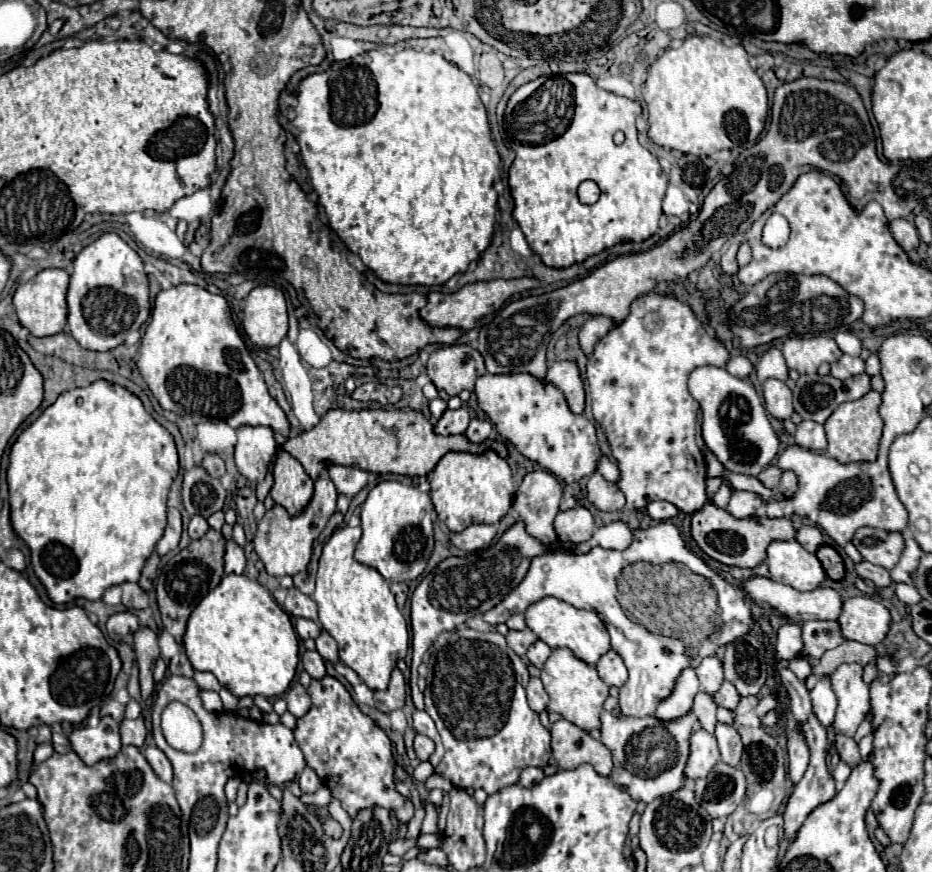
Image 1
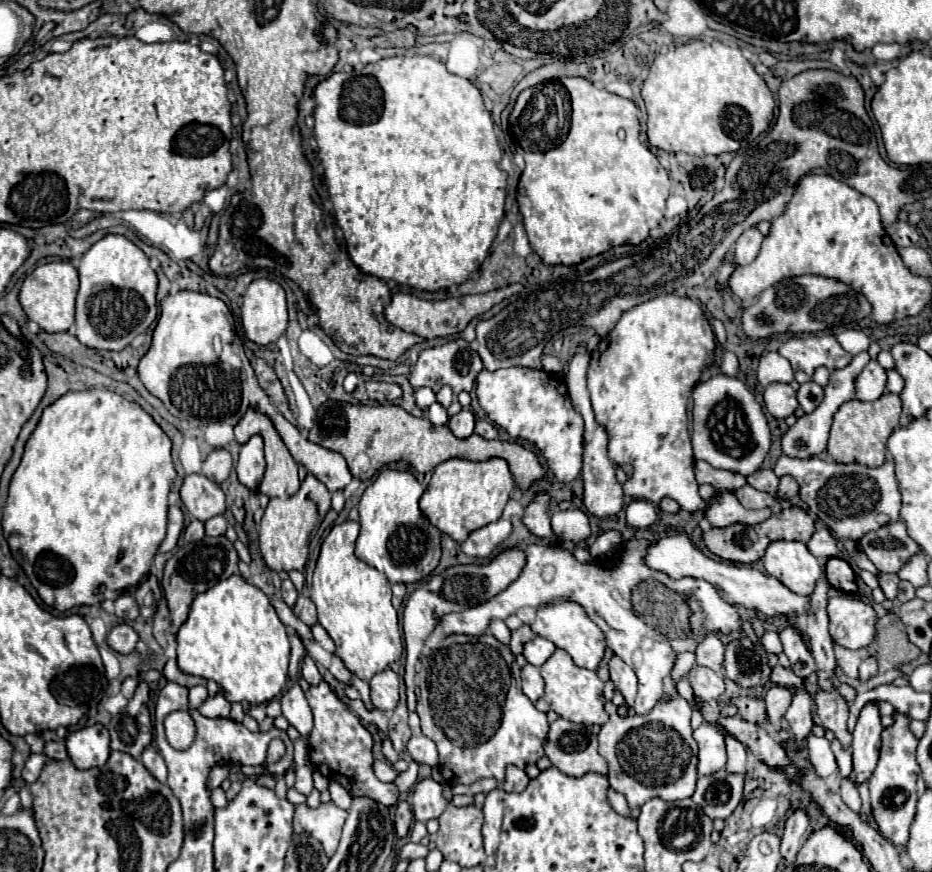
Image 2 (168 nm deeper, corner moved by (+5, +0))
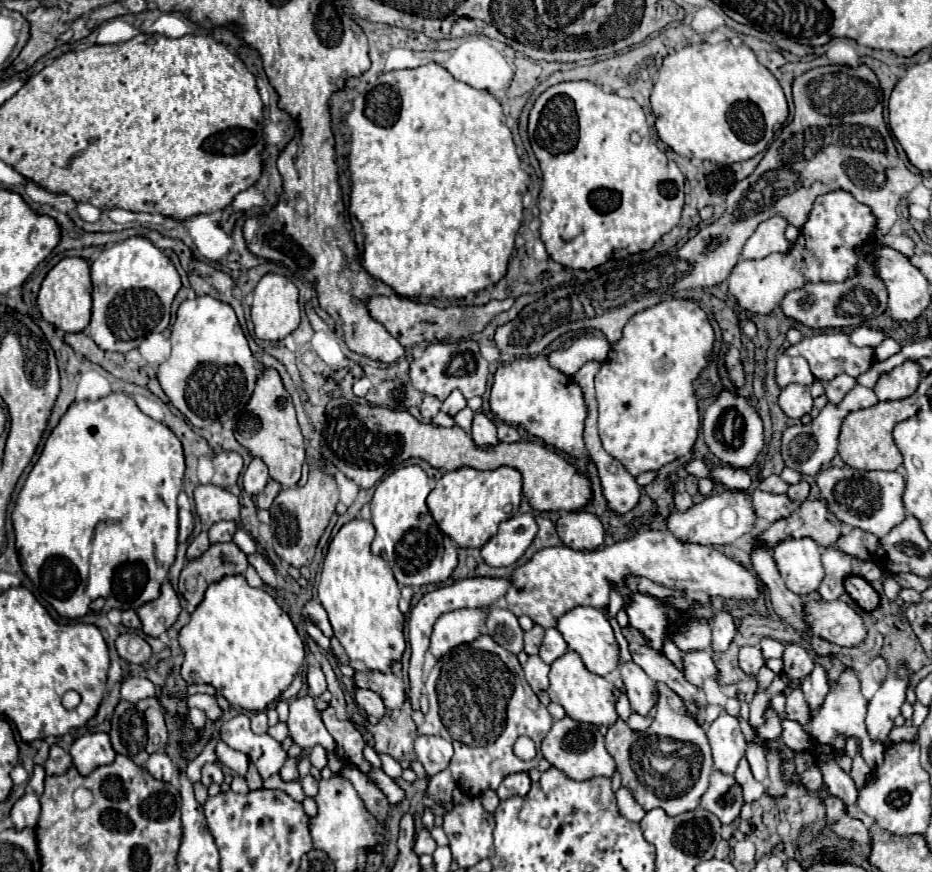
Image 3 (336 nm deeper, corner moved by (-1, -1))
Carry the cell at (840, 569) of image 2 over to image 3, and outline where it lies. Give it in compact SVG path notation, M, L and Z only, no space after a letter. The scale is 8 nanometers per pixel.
M849 576L845 580L845 588L849 592L849 596L857 602L859 608L863 608L865 612L873 612L879 606L879 594L873 590L873 586L869 582L865 582L859 576Z

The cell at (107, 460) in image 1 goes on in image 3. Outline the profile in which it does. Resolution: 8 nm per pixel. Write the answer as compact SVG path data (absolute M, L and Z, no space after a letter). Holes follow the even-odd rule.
M113 392L97 402L85 400L85 402L75 402L69 406L69 410L59 420L57 428L47 438L45 448L43 448L37 464L29 472L27 482L25 482L23 490L19 492L15 510L11 514L21 566L25 570L25 574L31 578L31 582L39 588L41 598L47 600L57 610L59 616L65 616L71 620L81 618L89 612L91 600L107 598L109 594L111 594L111 608L117 608L117 610L139 610L143 604L147 604L159 596L161 582L167 578L169 568L173 566L175 554L177 554L177 494L183 490L183 472L185 472L185 460L183 460L183 448L181 448L179 438L163 422L157 422L157 420L149 418L147 414L143 414L137 408L135 400L131 396L127 396L125 392ZM127 566L129 568L133 566L133 582L123 582L123 578L127 578L127 574L123 572L123 570L127 570Z

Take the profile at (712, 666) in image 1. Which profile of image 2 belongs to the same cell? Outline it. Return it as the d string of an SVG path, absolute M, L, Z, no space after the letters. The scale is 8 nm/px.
M707 635L701 643L699 643L699 647L697 647L697 651L695 651L695 655L697 655L697 665L703 665L703 667L709 667L709 669L713 669L713 671L721 671L723 667L721 667L721 663L723 663L723 649L725 649L725 645L719 641L719 637L717 635Z

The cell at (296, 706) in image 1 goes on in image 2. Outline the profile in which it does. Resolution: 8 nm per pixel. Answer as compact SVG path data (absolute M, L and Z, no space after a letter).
M293 681L289 685L289 689L281 695L279 701L283 705L285 719L301 733L301 737L309 735L309 731L313 727L313 713L311 713L311 707L309 707L299 683Z

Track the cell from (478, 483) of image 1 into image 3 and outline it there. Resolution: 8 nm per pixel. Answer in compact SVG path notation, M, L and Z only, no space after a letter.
M501 466L491 472L479 472L473 468L459 468L453 472L443 474L443 478L437 482L437 486L431 490L427 498L427 508L433 516L433 520L439 524L439 528L461 548L481 548L487 544L499 530L499 524L503 520L509 520L521 504L521 474L509 466Z

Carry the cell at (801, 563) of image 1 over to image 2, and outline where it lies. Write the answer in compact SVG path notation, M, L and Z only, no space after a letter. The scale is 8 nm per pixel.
M785 539L783 541L773 541L767 547L765 555L763 555L763 565L765 565L765 569L767 569L769 575L773 575L775 579L779 579L785 587L789 587L797 595L811 595L817 579L823 575L821 565L809 553L807 545L801 543L801 541L785 541Z

